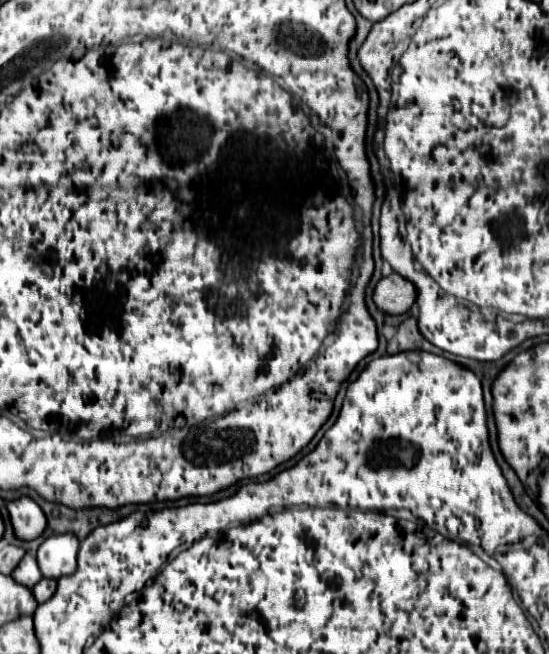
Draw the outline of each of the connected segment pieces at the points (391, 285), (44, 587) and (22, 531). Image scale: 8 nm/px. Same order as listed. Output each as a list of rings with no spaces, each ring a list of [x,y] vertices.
[[[390,273],[378,281],[372,299],[380,311],[388,315],[402,315],[414,305],[416,289],[410,281],[402,279],[396,273]]]
[[[40,579],[34,587],[32,587],[32,595],[38,603],[48,601],[56,591],[56,579]]]
[[[24,495],[20,499],[8,501],[6,507],[18,539],[24,539],[24,541],[36,539],[46,529],[46,515],[34,499]]]

